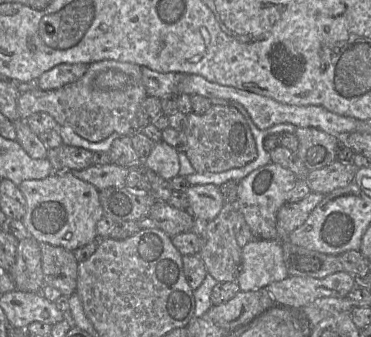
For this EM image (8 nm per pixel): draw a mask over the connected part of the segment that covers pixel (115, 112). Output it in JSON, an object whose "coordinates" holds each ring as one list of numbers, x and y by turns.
{"coordinates":[[102,60,89,64,80,79,58,89,34,88,20,92,17,112,22,120,37,112,46,112,55,119,58,126,68,126,80,137,90,142,100,142,112,133,120,136,130,135,131,122,146,97,139,65,117,60]]}

